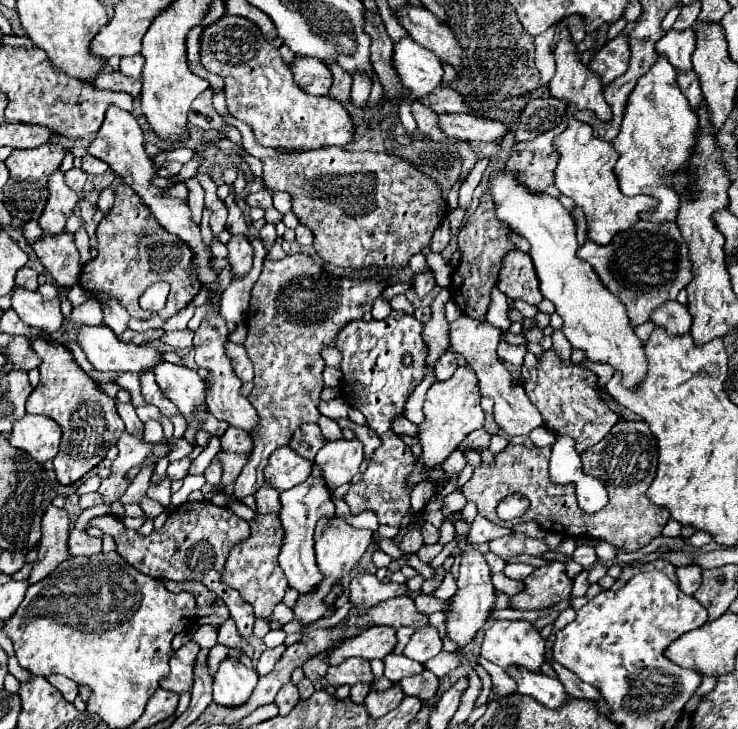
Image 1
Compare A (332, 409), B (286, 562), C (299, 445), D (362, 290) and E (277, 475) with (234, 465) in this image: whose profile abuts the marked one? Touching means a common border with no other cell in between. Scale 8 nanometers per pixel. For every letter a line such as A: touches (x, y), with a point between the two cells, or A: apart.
A: apart
B: apart
C: apart
D: touches (241, 468)
E: apart

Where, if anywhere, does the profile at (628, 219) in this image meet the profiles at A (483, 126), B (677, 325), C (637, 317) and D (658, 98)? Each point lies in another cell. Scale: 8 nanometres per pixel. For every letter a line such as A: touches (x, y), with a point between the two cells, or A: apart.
A: apart
B: apart
C: touches (612, 237)
D: touches (630, 195)

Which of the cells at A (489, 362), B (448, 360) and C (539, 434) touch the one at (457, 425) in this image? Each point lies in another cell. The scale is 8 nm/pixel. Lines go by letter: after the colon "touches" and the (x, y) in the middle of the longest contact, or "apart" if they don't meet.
A: touches (477, 379)
B: touches (449, 377)
C: apart

